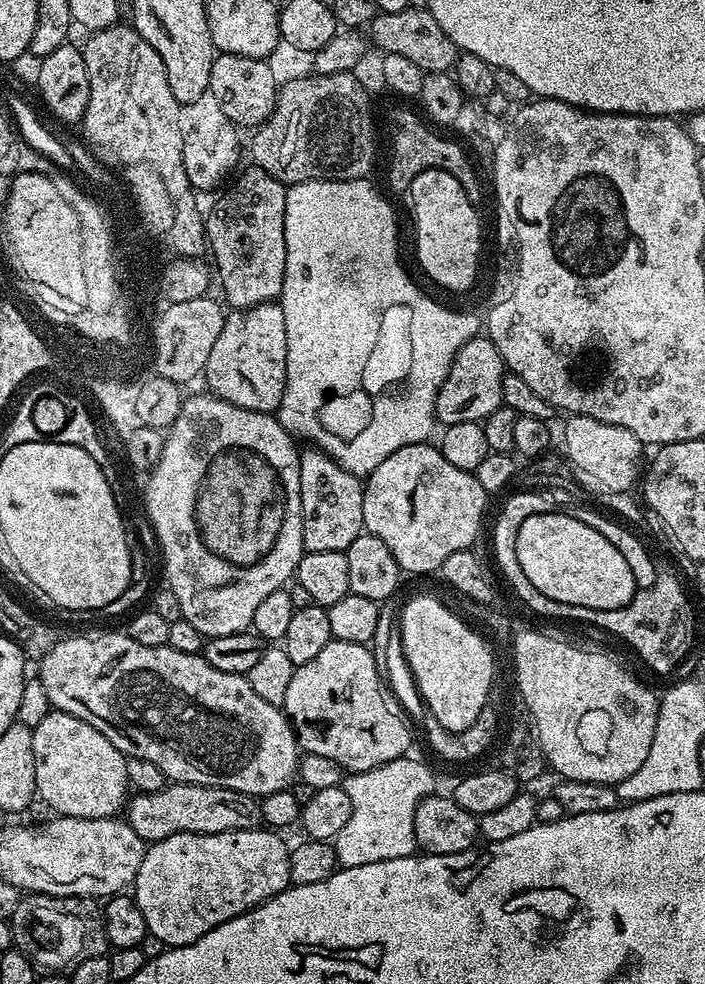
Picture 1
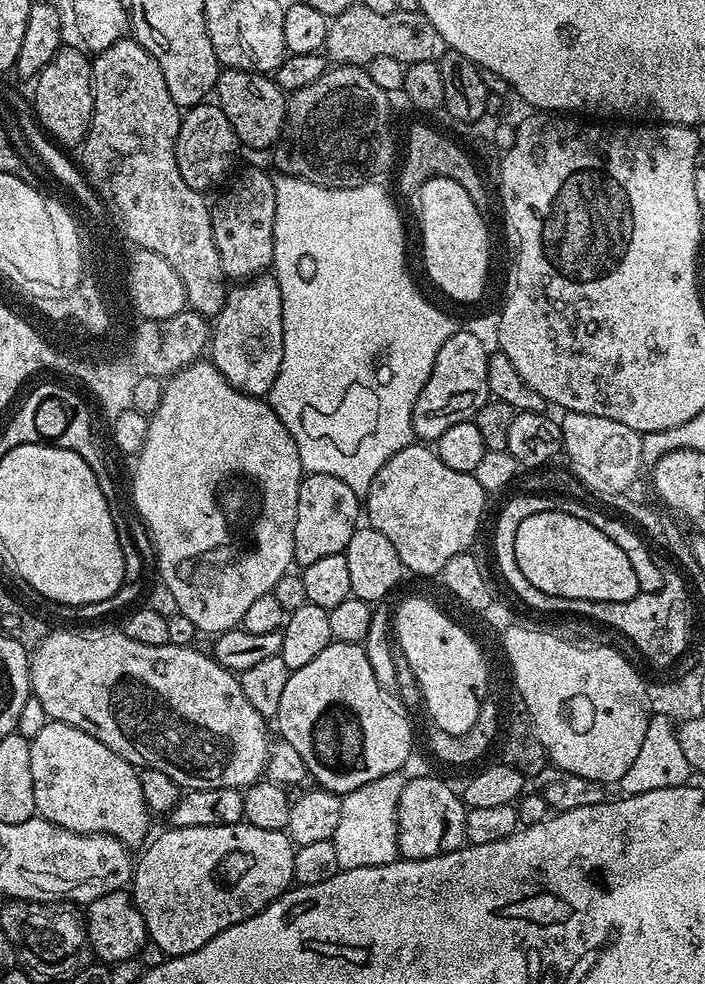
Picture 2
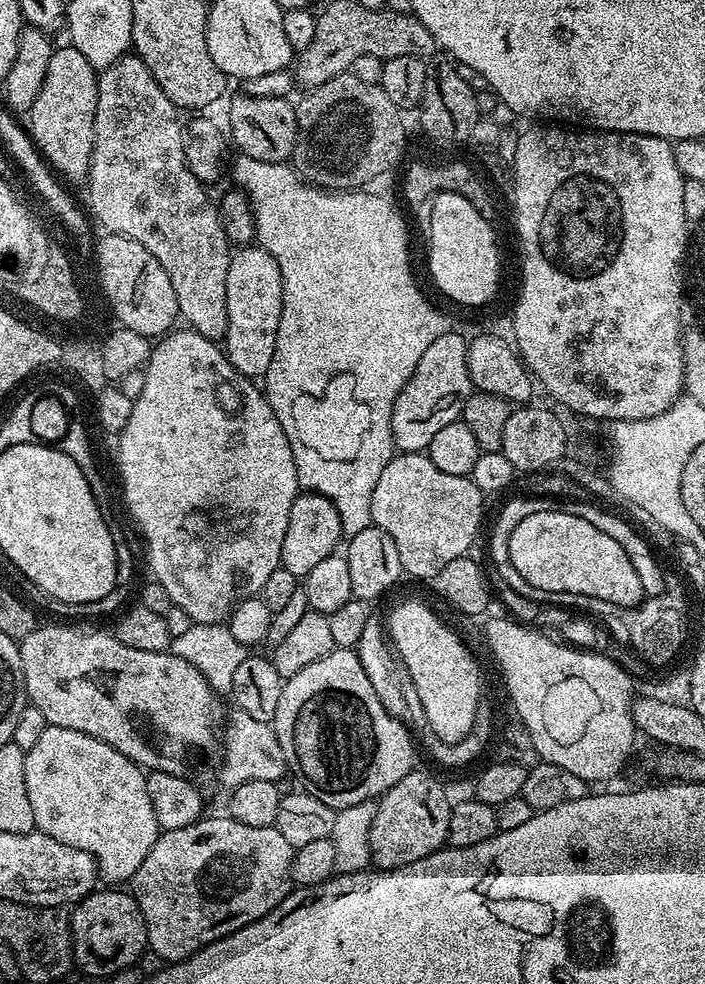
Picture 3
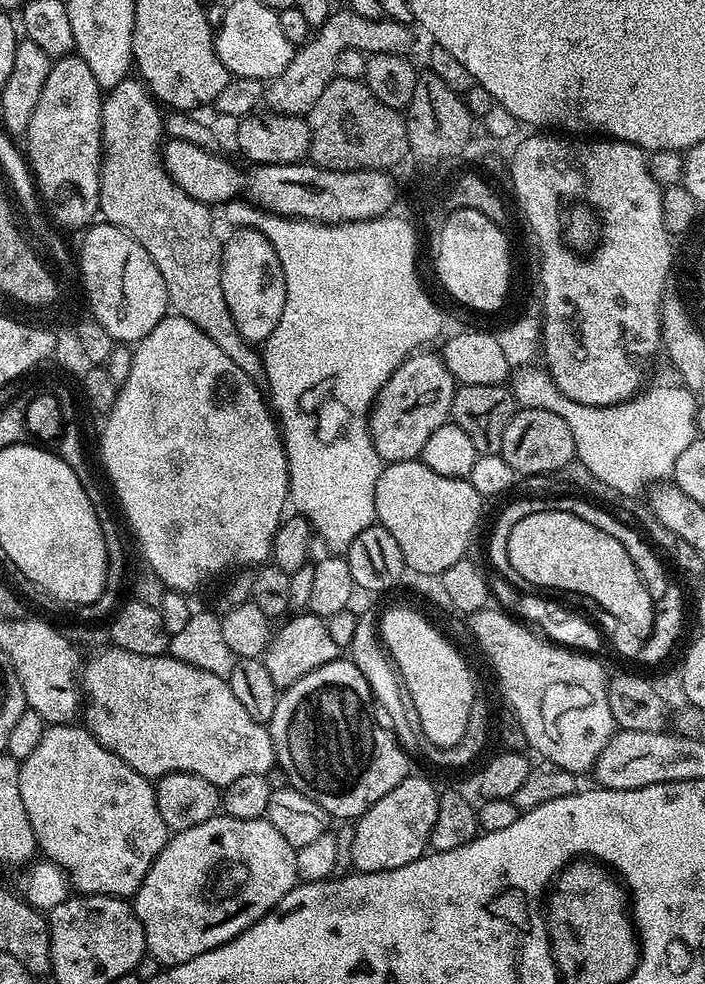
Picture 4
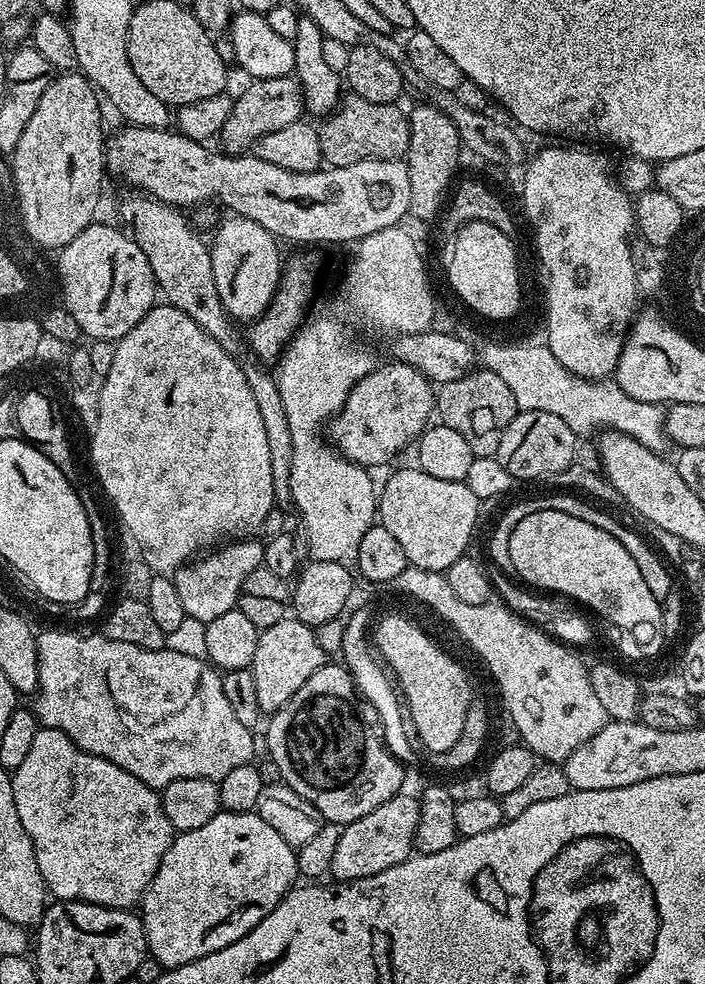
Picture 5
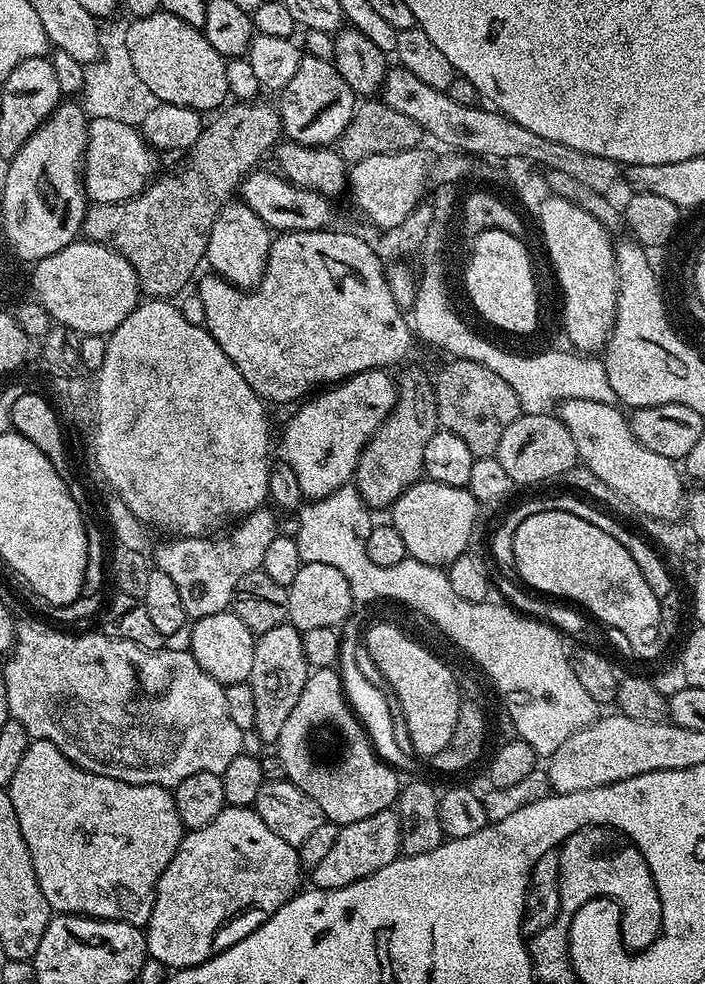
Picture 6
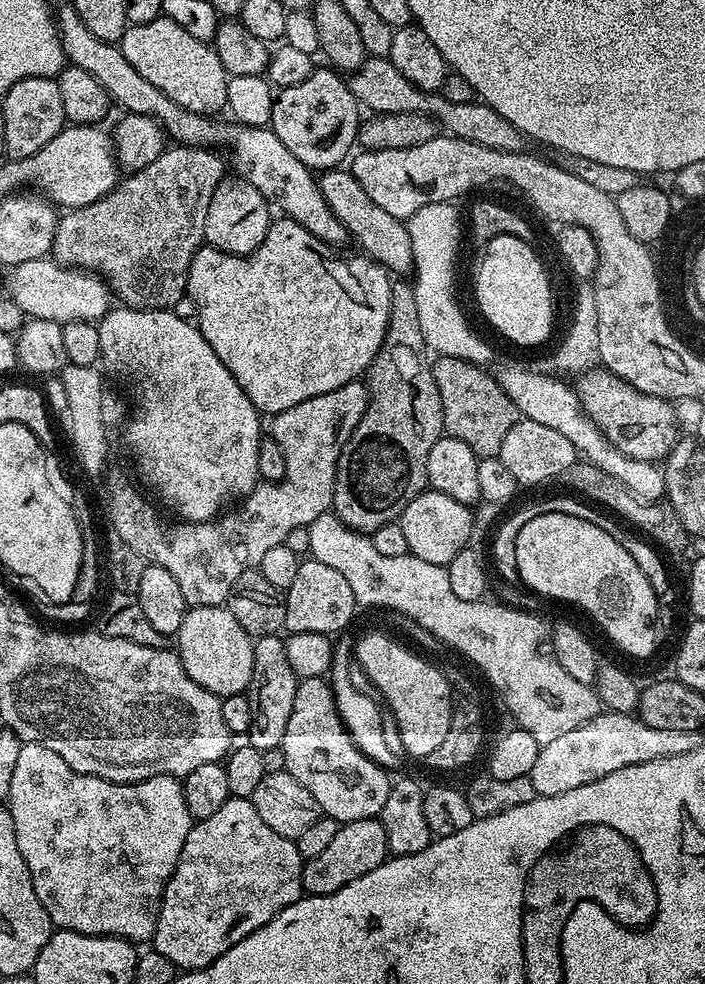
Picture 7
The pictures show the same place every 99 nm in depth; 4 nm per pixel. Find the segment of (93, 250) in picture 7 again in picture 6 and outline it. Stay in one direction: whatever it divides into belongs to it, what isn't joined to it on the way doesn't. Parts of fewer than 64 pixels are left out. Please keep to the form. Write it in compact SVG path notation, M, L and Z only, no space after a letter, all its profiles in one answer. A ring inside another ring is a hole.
M264 98L255 102L232 102L219 114L205 123L198 142L183 157L180 172L169 176L157 175L137 196L120 204L92 204L84 214L83 235L95 244L115 248L134 266L140 283L140 291L148 298L176 298L176 295L197 275L196 267L205 263L210 242L210 230L214 230L214 218L233 199L243 179L257 167L264 155L275 149L282 136L280 109L275 103L267 104Z

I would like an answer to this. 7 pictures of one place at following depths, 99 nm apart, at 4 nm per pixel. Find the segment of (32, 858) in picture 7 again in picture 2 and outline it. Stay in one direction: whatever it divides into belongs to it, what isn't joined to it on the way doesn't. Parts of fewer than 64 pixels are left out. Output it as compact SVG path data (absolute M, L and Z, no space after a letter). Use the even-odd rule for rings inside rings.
M49 720L30 741L30 778L34 778L34 802L39 819L49 820L78 834L101 832L113 836L121 840L129 850L139 849L149 839L150 813L146 798L142 798L142 782L136 765L114 754L110 746L86 734L86 730L78 730L78 726L70 726L66 722Z

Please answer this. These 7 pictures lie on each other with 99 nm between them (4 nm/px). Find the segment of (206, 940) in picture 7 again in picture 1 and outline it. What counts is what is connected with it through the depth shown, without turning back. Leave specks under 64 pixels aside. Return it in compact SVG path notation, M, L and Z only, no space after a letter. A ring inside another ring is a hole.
M258 827L222 834L183 832L149 843L134 881L134 899L142 918L146 918L148 935L162 938L168 948L181 948L202 938L202 934L210 934L214 926L222 926L222 922L230 922L230 918L238 918L284 891L290 884L290 848L280 836Z

